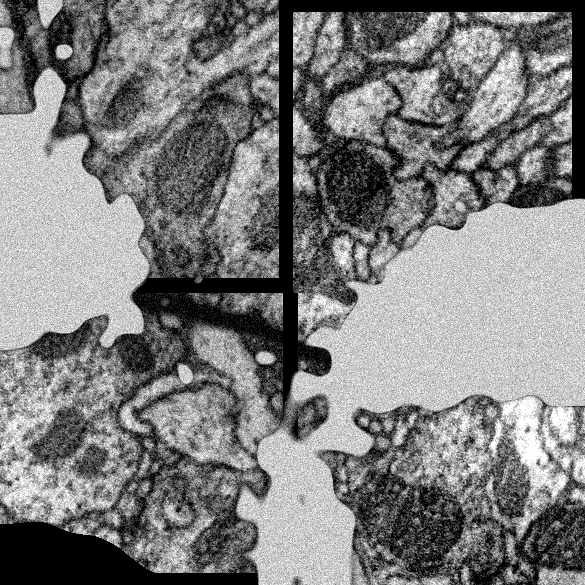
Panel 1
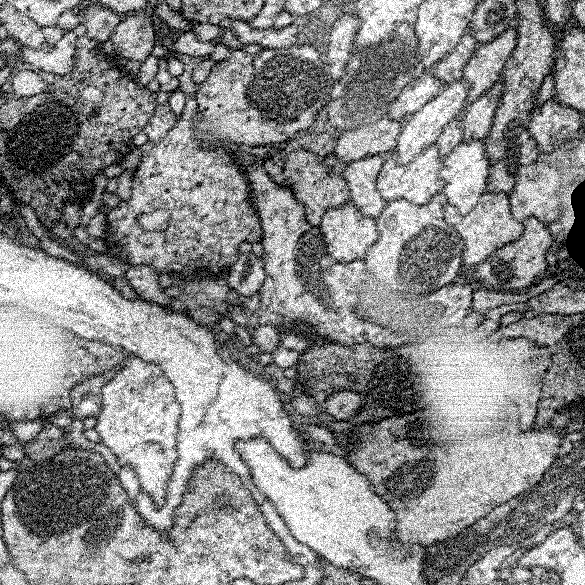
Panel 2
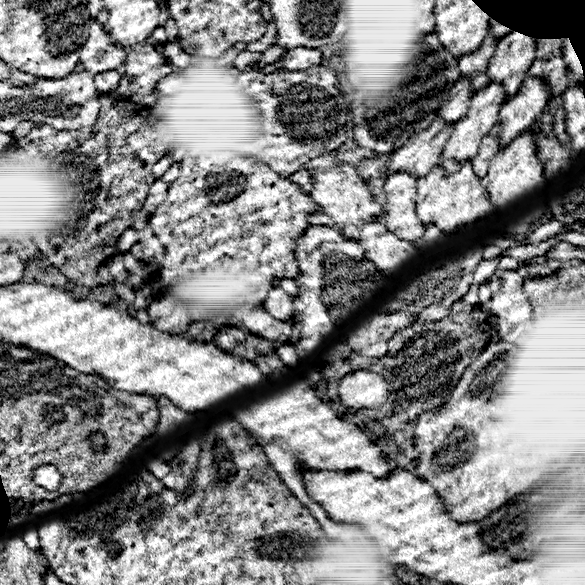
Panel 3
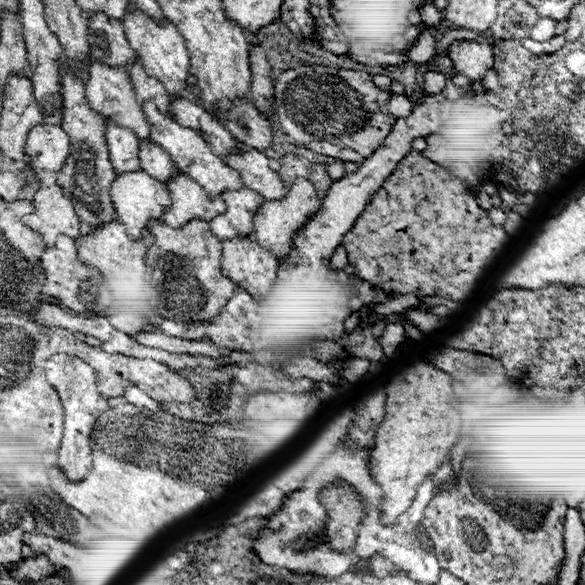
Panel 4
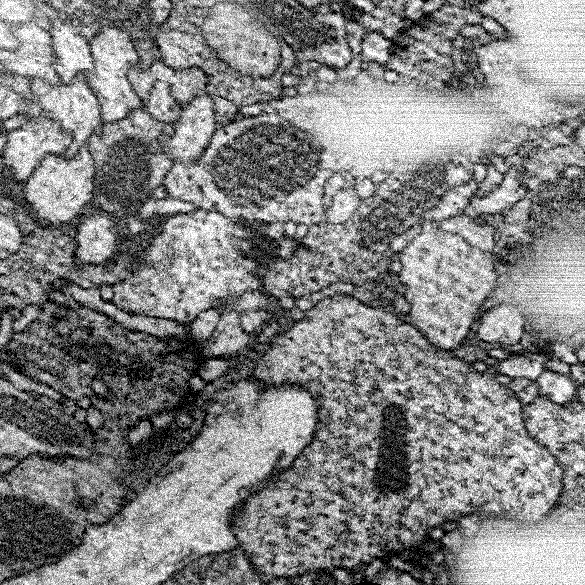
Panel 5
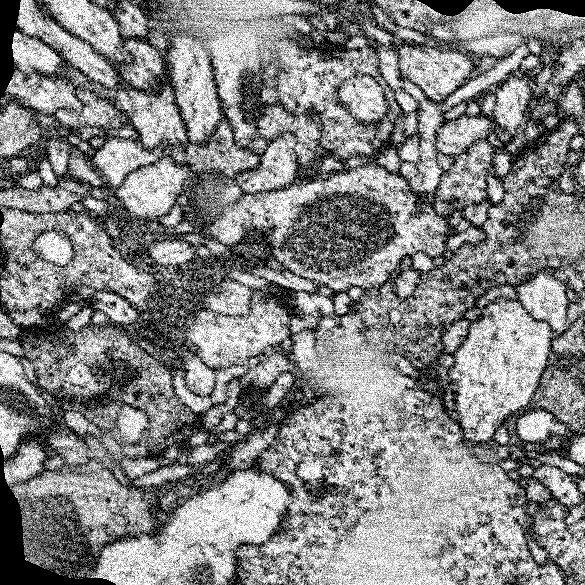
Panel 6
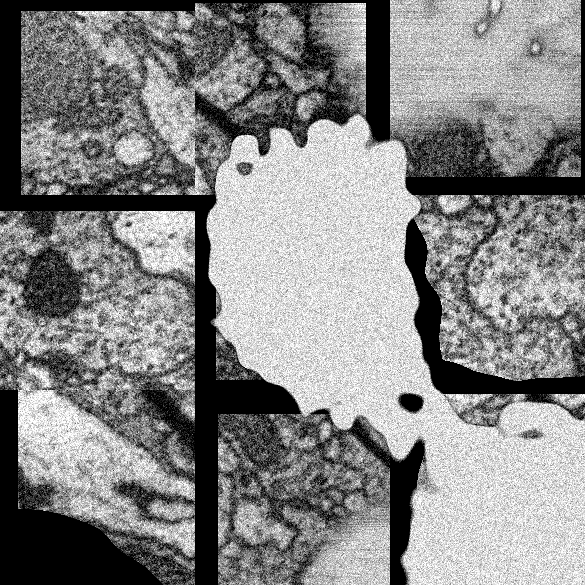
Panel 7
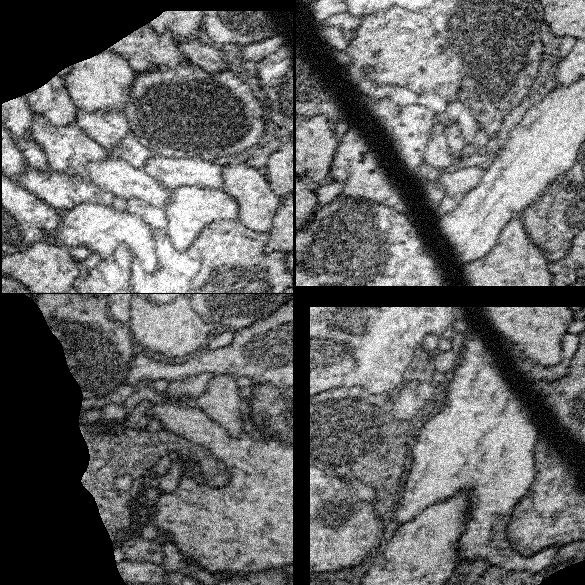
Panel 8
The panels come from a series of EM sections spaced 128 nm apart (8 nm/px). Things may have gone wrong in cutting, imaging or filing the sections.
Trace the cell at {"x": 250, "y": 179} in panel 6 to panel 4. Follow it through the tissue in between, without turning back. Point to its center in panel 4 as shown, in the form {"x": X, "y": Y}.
{"x": 251, "y": 267}

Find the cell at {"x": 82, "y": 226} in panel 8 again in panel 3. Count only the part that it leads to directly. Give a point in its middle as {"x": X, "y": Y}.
{"x": 515, "y": 180}

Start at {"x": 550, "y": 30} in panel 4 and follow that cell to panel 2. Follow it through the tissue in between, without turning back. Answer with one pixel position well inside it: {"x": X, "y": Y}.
{"x": 69, "y": 21}

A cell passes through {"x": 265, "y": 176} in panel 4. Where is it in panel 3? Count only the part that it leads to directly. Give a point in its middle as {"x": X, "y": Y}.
{"x": 422, "y": 151}

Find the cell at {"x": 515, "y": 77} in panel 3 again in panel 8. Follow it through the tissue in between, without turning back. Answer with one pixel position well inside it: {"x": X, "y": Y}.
{"x": 67, "y": 149}

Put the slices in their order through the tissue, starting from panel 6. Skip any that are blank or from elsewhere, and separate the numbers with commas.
6, 5, 7, 1, 8, 3, 2, 4

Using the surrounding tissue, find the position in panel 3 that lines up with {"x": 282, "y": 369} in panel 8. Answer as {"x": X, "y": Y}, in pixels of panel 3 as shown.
{"x": 445, "y": 294}

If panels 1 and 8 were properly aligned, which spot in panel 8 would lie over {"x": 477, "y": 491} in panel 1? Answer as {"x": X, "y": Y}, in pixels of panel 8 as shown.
{"x": 428, "y": 10}

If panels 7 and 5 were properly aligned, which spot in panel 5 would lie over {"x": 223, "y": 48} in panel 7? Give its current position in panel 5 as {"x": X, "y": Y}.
{"x": 141, "y": 268}

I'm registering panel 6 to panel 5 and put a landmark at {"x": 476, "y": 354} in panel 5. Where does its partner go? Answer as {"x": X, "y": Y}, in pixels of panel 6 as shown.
{"x": 506, "y": 455}

